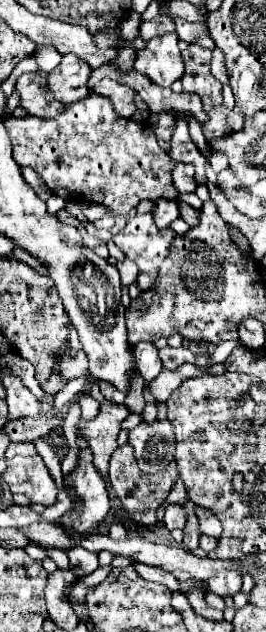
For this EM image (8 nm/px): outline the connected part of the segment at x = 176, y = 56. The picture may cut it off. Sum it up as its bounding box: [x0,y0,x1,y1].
[134,33,184,87]

